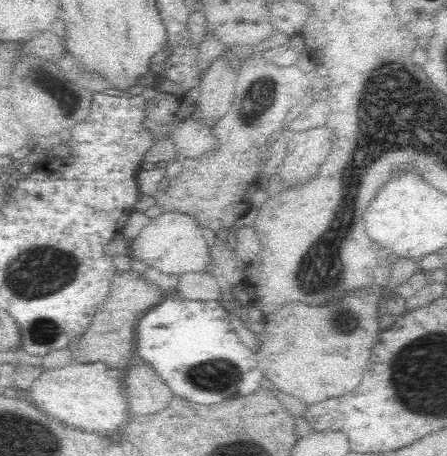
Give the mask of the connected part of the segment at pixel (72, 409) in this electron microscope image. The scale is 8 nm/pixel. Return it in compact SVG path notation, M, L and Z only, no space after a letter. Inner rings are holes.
M77 363L49 369L28 384L23 394L33 399L37 409L83 431L111 431L127 419L127 399L123 397L121 381L109 377L109 367L105 363ZM25 391L29 391L29 395Z

